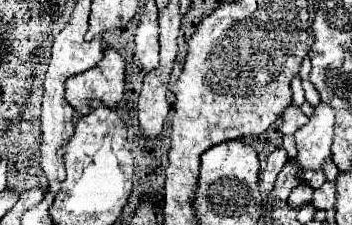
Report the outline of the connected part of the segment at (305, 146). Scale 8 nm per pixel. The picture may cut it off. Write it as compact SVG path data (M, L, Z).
M318 104L314 116L306 126L296 134L298 146L298 164L300 168L322 170L324 162L332 156L332 138L334 138L334 110L326 104Z

